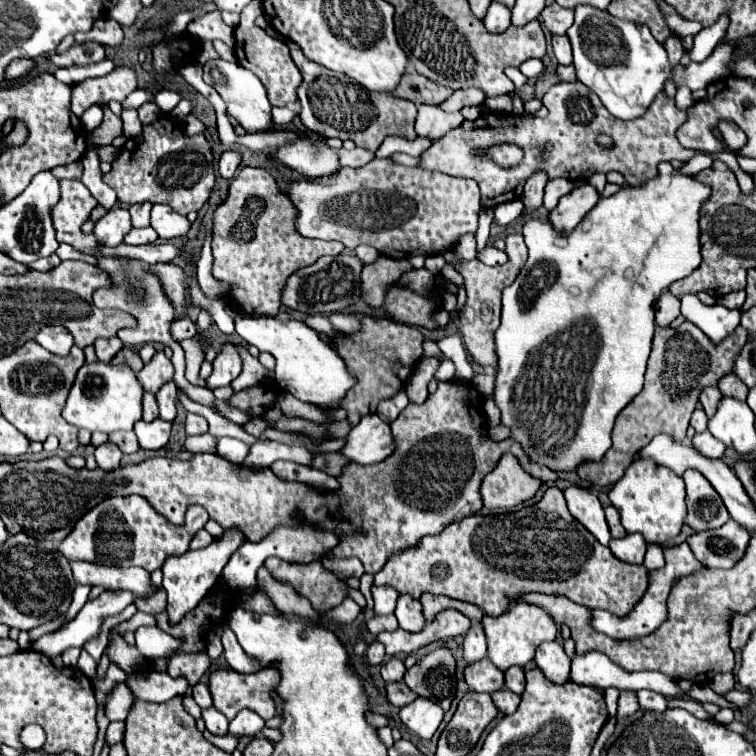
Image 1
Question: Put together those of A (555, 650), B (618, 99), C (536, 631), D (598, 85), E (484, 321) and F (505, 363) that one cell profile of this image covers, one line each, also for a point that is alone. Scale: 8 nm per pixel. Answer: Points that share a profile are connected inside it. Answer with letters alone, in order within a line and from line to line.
A
B D
C
E
F

